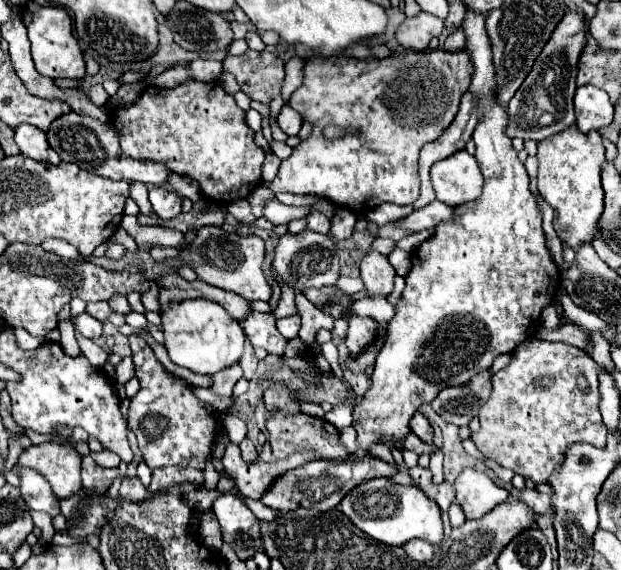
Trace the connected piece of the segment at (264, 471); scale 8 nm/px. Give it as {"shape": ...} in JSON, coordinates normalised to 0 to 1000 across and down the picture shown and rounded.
{"shape":[[[375,775],[366,779],[359,796],[362,828],[378,839],[388,870],[407,877],[420,877],[420,867],[427,867],[424,860],[430,860],[440,849],[440,839],[446,839],[446,832],[459,832],[459,825],[488,818],[498,807],[504,807],[504,796],[478,793],[459,807],[440,807],[440,811],[414,807],[407,814],[395,814],[385,796],[385,782]]]}

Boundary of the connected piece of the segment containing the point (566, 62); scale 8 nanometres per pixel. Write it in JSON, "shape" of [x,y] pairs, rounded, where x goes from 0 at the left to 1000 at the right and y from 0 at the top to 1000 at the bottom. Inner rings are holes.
{"shape":[[[913,21],[910,32],[900,39],[897,53],[890,56],[887,70],[878,77],[874,91],[865,98],[865,109],[858,112],[858,123],[839,147],[839,158],[823,172],[820,179],[820,221],[823,221],[823,239],[833,242],[855,242],[855,246],[878,246],[887,235],[897,235],[919,221],[926,214],[923,200],[923,165],[926,165],[926,133],[929,133],[929,109],[936,98],[936,88],[942,81],[942,39],[939,25],[929,21]],[[881,165],[884,182],[871,172]],[[868,179],[874,182],[868,189]]]}

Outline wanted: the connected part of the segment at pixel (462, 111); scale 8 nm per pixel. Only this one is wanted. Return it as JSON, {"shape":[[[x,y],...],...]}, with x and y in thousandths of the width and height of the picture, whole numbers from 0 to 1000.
{"shape":[[[749,161],[729,218],[700,249],[684,253],[678,263],[678,277],[675,277],[678,344],[668,351],[665,365],[681,365],[694,351],[700,351],[700,337],[691,319],[691,295],[697,291],[697,284],[720,277],[720,274],[733,270],[736,263],[746,263],[752,246],[762,239],[762,228],[765,228],[771,207],[775,207],[775,200],[771,200],[768,186],[762,186],[762,165]]]}

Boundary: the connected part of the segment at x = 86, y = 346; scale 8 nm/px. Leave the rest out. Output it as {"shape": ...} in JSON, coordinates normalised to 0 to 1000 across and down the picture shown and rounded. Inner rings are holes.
{"shape":[[[122,582],[122,595],[130,618],[153,646],[164,646],[172,633],[174,621],[163,609],[155,605],[148,596],[134,591]]]}

